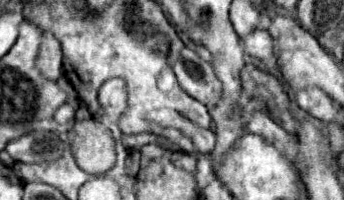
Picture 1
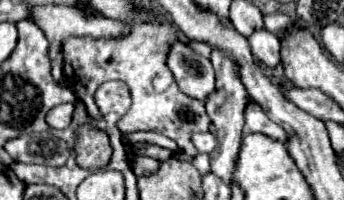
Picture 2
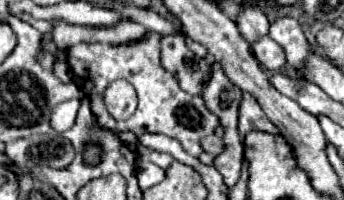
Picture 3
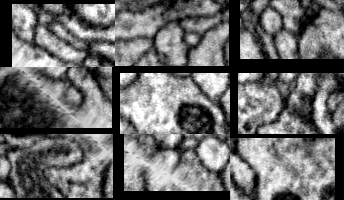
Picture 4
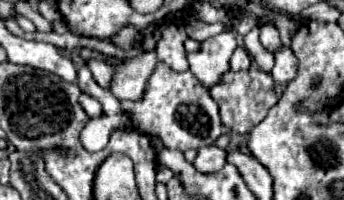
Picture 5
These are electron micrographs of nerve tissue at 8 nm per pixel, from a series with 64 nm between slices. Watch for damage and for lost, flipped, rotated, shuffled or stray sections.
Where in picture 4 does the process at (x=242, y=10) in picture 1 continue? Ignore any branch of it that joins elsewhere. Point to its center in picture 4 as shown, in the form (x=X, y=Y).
(x=271, y=21)

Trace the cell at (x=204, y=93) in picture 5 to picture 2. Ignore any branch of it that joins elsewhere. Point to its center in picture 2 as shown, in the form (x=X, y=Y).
(x=140, y=57)

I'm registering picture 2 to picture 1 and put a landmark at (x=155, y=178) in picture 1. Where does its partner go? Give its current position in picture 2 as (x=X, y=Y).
(x=152, y=173)

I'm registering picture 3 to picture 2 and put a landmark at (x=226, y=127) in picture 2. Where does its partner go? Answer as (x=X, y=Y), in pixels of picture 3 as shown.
(x=228, y=126)

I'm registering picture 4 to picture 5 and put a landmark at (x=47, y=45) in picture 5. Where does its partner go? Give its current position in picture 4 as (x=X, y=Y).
(x=52, y=48)

